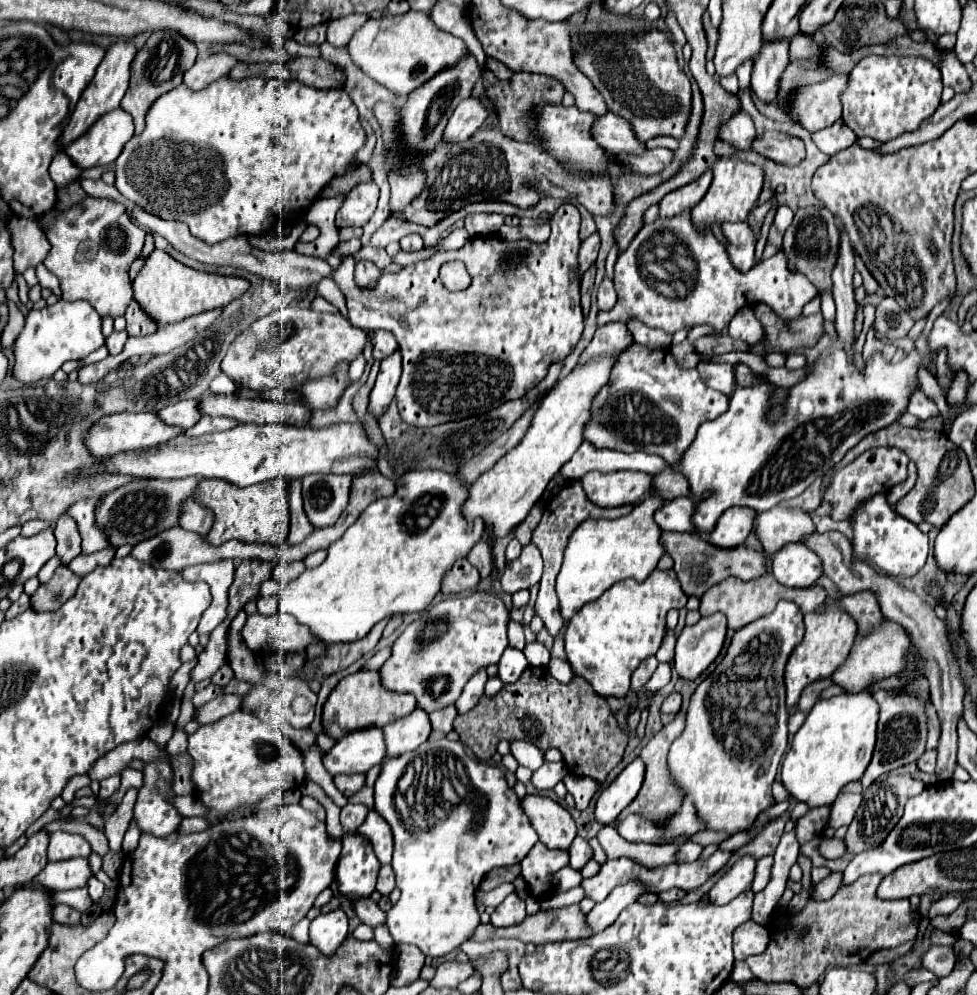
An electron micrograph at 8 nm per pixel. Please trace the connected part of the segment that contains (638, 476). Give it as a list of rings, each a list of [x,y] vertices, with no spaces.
[[[591,472],[579,478],[585,498],[601,508],[615,508],[623,504],[637,504],[649,494],[651,476],[645,472]]]

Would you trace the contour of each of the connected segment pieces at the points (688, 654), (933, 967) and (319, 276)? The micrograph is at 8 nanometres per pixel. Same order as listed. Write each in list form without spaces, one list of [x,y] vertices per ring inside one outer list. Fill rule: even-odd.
[[[723,614],[701,618],[695,626],[685,626],[679,634],[673,668],[685,680],[695,680],[721,652],[727,632]]]
[[[931,946],[919,962],[923,968],[927,968],[929,972],[933,972],[935,976],[943,978],[947,974],[951,974],[953,966],[955,966],[955,952],[953,948],[947,946]]]
[[[135,208],[131,212],[131,220],[137,222],[139,226],[147,228],[149,232],[153,234],[159,234],[163,236],[175,250],[183,252],[187,258],[193,258],[193,260],[199,260],[203,264],[213,264],[213,266],[239,266],[247,272],[253,272],[261,278],[267,278],[267,280],[273,280],[277,284],[285,284],[289,288],[309,288],[309,286],[317,286],[325,276],[331,274],[331,266],[321,260],[321,258],[313,258],[313,256],[303,256],[303,254],[297,254],[295,250],[283,250],[283,252],[261,252],[257,248],[251,248],[247,244],[247,236],[235,236],[235,238],[229,238],[229,240],[223,240],[223,242],[217,242],[217,244],[205,244],[203,240],[197,240],[191,236],[187,224],[183,222],[167,222],[167,220],[161,220],[161,218],[155,218],[151,216],[149,212],[141,210],[141,208]]]

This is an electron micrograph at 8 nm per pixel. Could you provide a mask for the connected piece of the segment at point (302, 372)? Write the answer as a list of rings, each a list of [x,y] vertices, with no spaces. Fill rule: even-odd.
[[[283,308],[259,318],[245,332],[241,332],[229,346],[221,368],[229,378],[239,380],[251,390],[291,390],[309,378],[333,374],[341,360],[353,362],[363,348],[365,332],[355,328],[343,314]]]

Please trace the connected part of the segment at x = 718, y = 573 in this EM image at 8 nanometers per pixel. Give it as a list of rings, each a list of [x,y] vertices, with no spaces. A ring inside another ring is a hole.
[[[663,532],[663,546],[665,552],[675,560],[675,574],[681,582],[681,588],[687,596],[701,596],[709,586],[715,586],[717,582],[735,576],[741,580],[751,580],[759,578],[767,572],[767,558],[763,552],[747,548],[747,546],[737,546],[737,548],[717,548],[703,540],[699,534],[679,534],[679,532]]]

